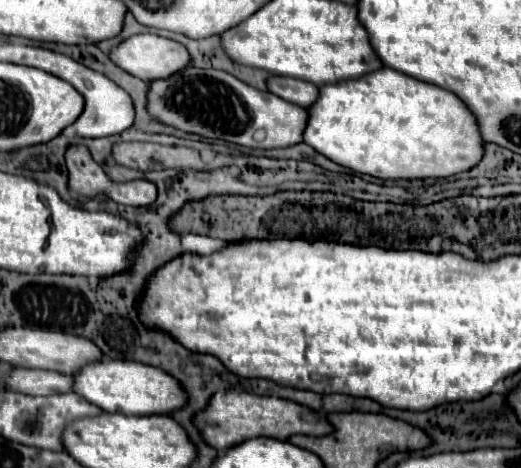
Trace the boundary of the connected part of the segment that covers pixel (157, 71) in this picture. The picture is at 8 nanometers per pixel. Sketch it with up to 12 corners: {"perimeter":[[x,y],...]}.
{"perimeter":[[138,34],[110,60],[144,82],[190,66],[184,44]]}

